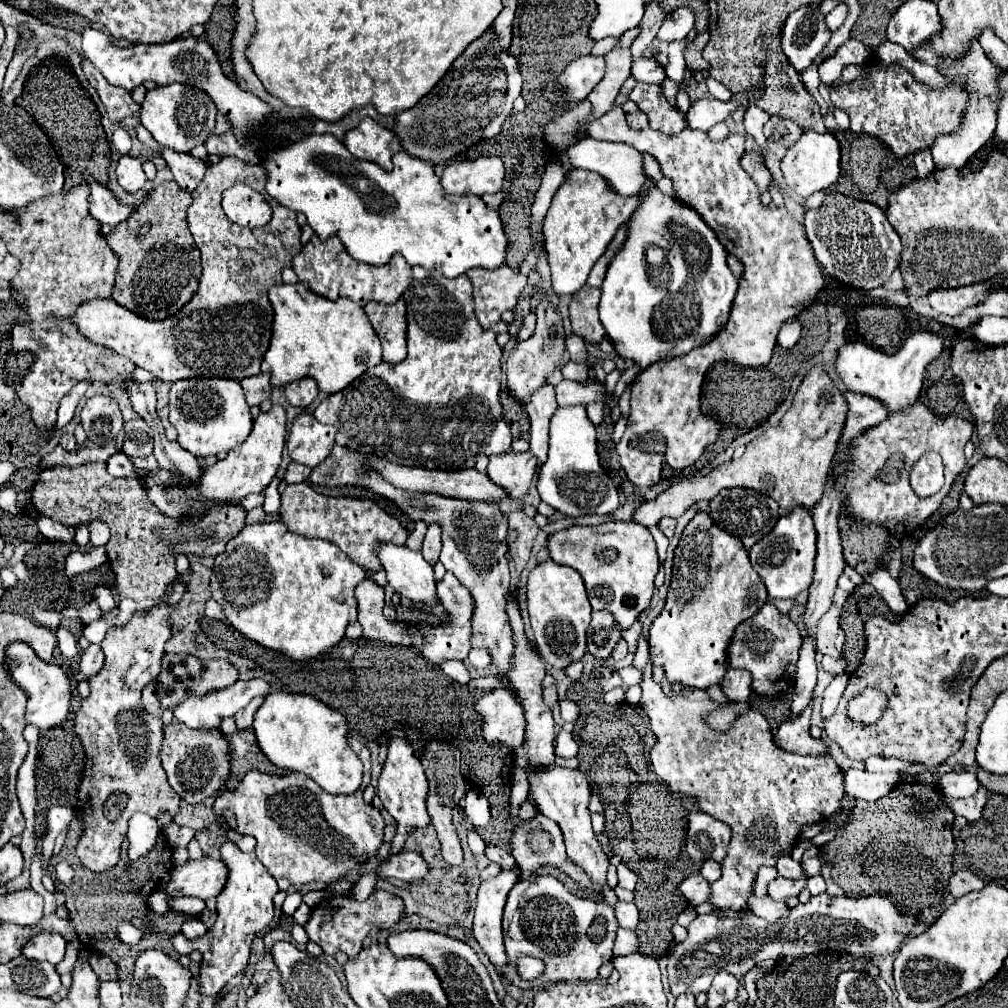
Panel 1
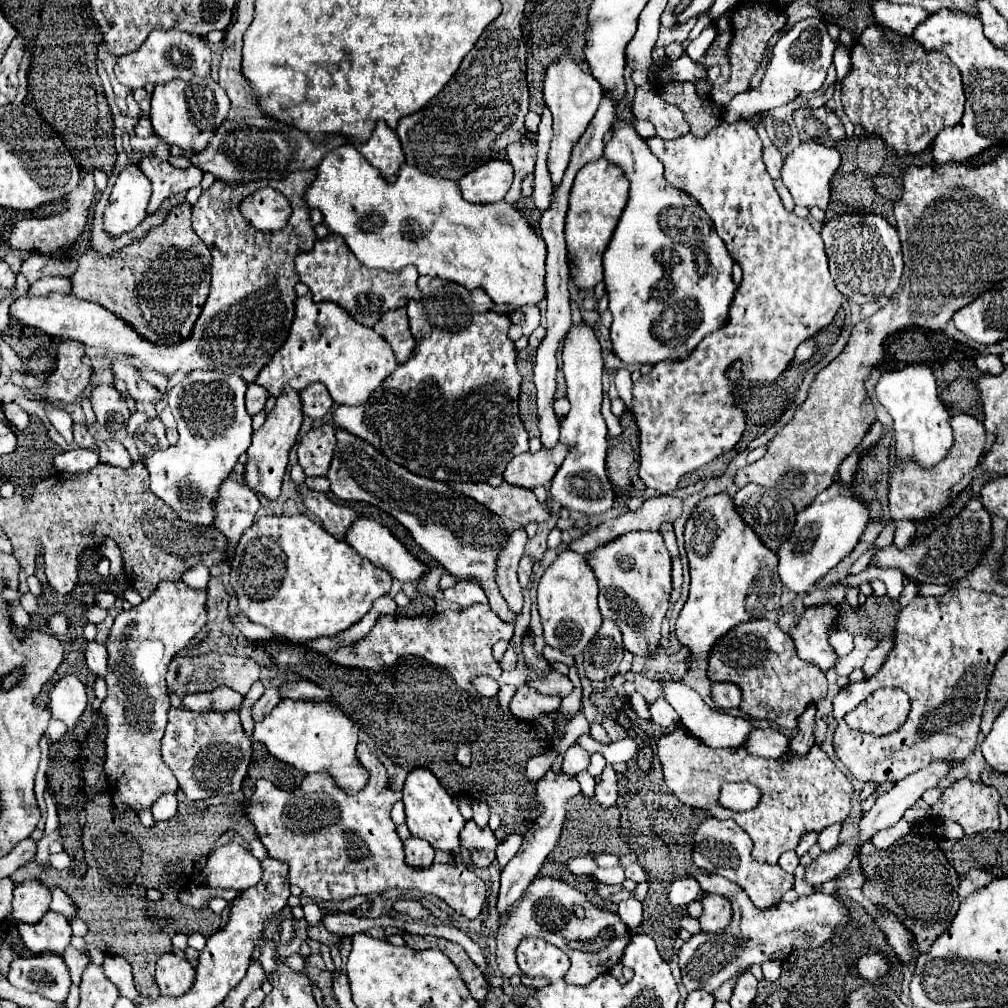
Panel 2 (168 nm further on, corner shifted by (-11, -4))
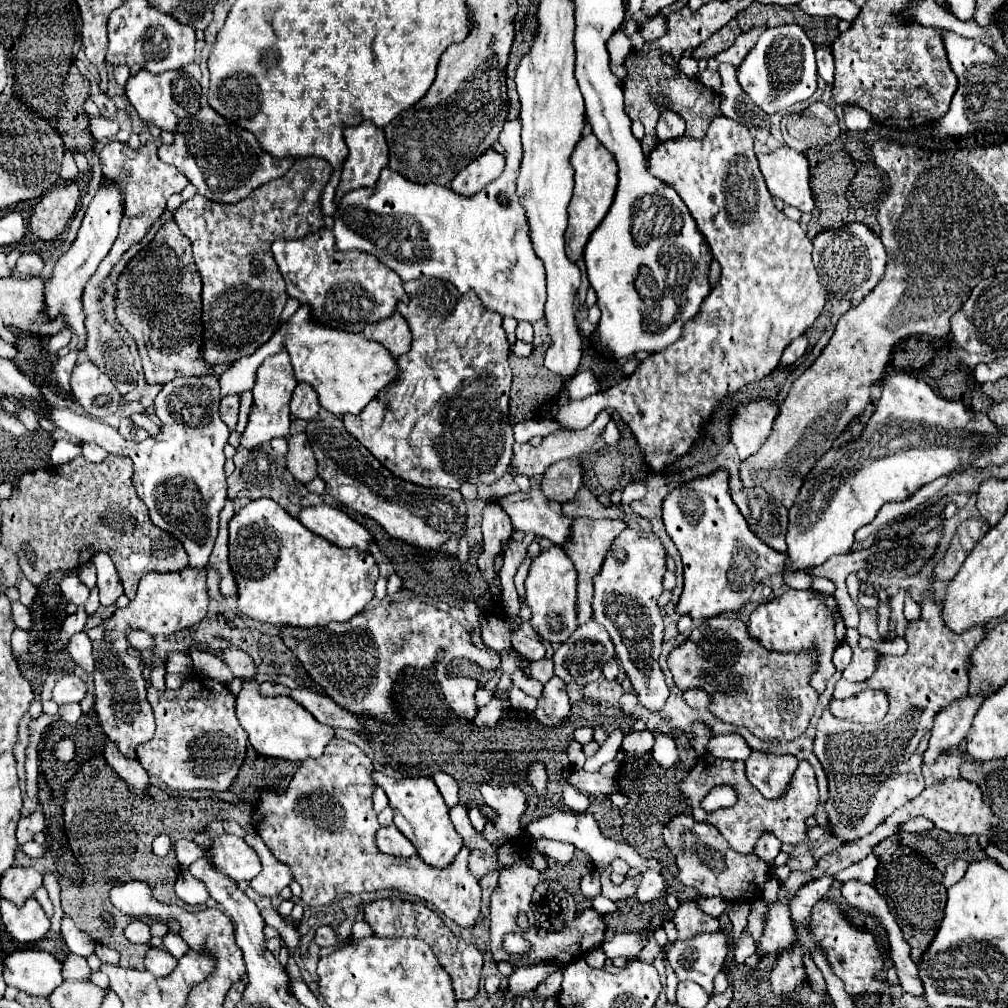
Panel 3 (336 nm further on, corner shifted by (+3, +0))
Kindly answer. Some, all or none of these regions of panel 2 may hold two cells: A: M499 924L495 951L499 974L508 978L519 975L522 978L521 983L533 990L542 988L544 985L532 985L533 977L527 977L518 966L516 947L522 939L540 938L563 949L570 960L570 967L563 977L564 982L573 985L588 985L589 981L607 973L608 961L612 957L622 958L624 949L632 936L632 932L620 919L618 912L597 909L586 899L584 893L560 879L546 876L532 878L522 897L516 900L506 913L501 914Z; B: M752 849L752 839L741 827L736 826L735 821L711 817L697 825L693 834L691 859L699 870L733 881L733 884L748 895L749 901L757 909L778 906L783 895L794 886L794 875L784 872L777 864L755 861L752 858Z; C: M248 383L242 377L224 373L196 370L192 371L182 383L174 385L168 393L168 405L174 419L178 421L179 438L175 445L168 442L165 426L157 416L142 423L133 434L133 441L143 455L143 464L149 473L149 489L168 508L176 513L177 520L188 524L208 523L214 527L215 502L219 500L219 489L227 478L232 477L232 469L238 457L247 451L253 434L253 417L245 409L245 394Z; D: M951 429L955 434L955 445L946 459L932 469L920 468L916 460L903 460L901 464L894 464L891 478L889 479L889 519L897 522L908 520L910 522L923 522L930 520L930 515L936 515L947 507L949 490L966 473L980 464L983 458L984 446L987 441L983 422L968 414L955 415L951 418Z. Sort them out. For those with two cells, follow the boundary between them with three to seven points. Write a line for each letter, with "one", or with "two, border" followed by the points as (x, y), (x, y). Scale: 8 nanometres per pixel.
A: one
B: one
C: two, border (171, 445), (164, 449), (142, 454)
D: one

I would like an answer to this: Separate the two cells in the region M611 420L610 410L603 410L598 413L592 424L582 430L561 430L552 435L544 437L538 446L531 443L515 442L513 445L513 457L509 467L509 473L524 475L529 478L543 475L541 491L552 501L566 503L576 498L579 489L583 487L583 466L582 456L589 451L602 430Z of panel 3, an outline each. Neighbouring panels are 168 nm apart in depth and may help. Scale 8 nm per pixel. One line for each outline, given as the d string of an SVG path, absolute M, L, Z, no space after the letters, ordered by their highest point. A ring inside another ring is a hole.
M603 410L598 413L592 424L582 430L561 430L552 435L544 437L543 441L538 446L531 443L515 442L513 445L513 457L509 467L509 473L514 475L524 475L529 478L543 475L546 469L554 463L573 458L582 458L583 454L591 449L598 436L601 436L602 430L611 420L610 410Z
M582 458L560 460L543 473L541 491L552 501L566 503L576 498L583 487Z

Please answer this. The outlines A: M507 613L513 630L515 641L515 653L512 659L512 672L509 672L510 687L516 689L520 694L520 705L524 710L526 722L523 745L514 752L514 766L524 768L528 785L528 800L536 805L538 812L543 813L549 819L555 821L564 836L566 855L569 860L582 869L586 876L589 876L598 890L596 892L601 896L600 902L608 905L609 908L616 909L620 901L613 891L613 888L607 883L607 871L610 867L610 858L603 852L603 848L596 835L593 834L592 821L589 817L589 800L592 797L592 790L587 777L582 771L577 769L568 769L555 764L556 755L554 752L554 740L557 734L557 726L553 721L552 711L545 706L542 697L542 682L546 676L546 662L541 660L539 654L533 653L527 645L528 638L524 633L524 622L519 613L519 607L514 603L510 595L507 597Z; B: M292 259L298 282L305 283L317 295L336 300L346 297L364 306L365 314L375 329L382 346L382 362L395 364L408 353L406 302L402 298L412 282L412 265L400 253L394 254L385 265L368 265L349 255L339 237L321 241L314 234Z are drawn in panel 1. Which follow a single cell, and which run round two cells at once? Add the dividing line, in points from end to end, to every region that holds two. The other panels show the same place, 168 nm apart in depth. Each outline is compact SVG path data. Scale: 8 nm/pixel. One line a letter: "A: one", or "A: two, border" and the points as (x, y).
A: two, border (554, 764), (527, 765), (524, 768)
B: two, border (401, 298), (399, 297), (392, 303), (372, 300), (363, 305)

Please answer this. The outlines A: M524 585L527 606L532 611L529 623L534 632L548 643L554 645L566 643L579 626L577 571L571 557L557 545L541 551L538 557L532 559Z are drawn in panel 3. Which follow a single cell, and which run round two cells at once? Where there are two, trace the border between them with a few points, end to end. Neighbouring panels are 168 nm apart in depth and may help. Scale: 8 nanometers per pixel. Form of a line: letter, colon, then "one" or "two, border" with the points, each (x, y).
A: one

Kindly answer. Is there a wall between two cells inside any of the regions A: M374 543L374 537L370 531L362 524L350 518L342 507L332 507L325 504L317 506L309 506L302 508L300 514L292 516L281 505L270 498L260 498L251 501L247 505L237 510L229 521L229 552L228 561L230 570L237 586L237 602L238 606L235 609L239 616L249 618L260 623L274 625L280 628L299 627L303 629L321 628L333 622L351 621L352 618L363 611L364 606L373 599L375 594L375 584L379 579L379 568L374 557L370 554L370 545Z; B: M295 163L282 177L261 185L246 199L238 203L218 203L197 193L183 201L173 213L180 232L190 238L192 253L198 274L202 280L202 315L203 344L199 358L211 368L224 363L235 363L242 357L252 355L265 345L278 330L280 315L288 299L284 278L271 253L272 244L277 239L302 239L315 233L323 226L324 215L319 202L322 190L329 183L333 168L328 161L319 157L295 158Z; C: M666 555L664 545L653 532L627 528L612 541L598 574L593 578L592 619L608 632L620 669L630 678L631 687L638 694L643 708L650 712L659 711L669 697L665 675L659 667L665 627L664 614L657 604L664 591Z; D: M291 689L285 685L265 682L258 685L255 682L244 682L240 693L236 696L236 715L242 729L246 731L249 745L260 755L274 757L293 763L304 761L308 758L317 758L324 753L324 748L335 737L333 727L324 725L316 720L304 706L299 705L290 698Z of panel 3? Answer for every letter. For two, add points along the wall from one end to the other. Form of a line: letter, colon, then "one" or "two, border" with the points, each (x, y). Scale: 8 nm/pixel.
A: two, border (297, 516), (298, 521), (334, 544), (369, 553)
B: one
C: one
D: two, border (259, 685), (258, 690), (264, 695), (274, 696), (283, 694), (288, 696)

